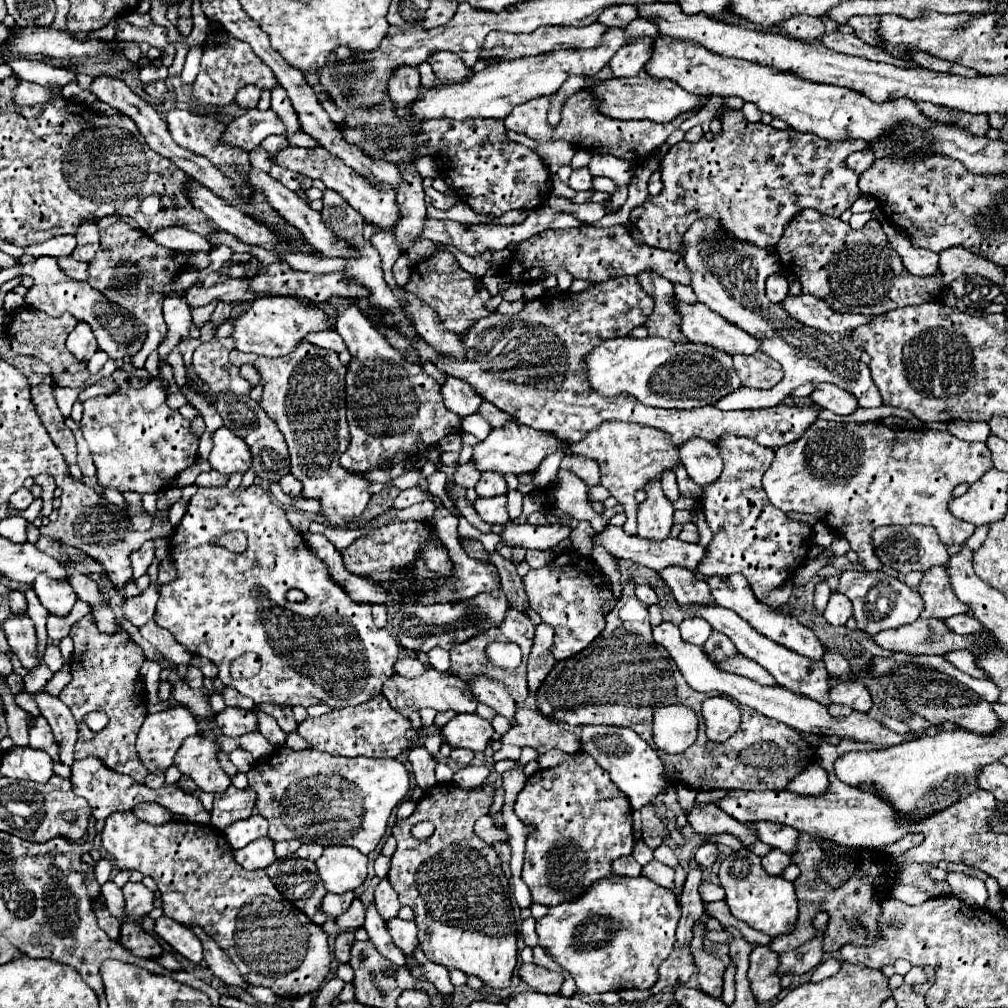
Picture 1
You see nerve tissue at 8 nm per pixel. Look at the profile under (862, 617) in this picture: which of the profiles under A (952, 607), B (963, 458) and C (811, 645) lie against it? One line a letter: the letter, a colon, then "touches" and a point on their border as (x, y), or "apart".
A: touches (921, 600)
B: touches (871, 570)
C: apart

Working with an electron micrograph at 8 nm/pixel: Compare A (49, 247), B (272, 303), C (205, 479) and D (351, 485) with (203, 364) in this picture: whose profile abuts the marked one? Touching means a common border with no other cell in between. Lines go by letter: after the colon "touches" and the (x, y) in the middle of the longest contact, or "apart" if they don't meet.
A: apart
B: touches (234, 341)
C: apart
D: touches (230, 360)

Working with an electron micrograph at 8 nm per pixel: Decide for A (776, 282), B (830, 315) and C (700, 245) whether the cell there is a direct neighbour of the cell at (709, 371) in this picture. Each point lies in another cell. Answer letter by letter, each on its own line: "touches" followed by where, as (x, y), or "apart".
A: apart
B: apart
C: touches (728, 394)

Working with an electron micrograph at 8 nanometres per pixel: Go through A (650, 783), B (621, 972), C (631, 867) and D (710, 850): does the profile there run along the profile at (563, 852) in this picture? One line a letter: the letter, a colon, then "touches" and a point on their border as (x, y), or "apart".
A: touches (608, 777)
B: touches (583, 893)
C: touches (615, 859)
D: apart

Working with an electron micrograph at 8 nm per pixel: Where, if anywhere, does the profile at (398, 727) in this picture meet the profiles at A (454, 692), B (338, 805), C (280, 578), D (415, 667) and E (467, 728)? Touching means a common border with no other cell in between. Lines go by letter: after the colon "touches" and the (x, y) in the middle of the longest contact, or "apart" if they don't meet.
A: touches (392, 706)
B: touches (353, 757)
C: touches (358, 704)
D: apart
E: apart

